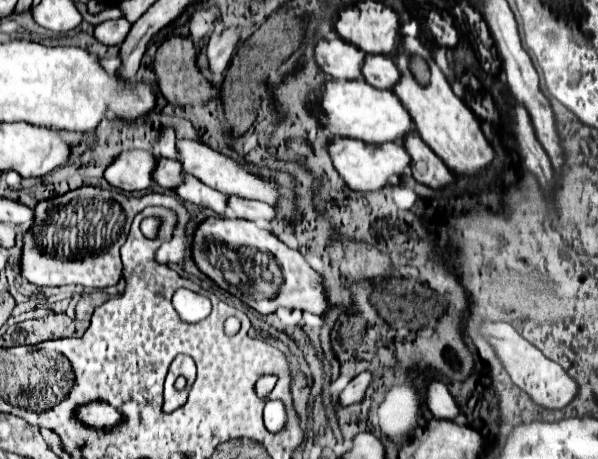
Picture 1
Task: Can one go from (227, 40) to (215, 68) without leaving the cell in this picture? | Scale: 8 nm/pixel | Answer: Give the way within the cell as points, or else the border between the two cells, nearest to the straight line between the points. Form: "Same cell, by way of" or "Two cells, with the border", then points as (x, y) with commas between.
Same cell, by way of (220, 60)

